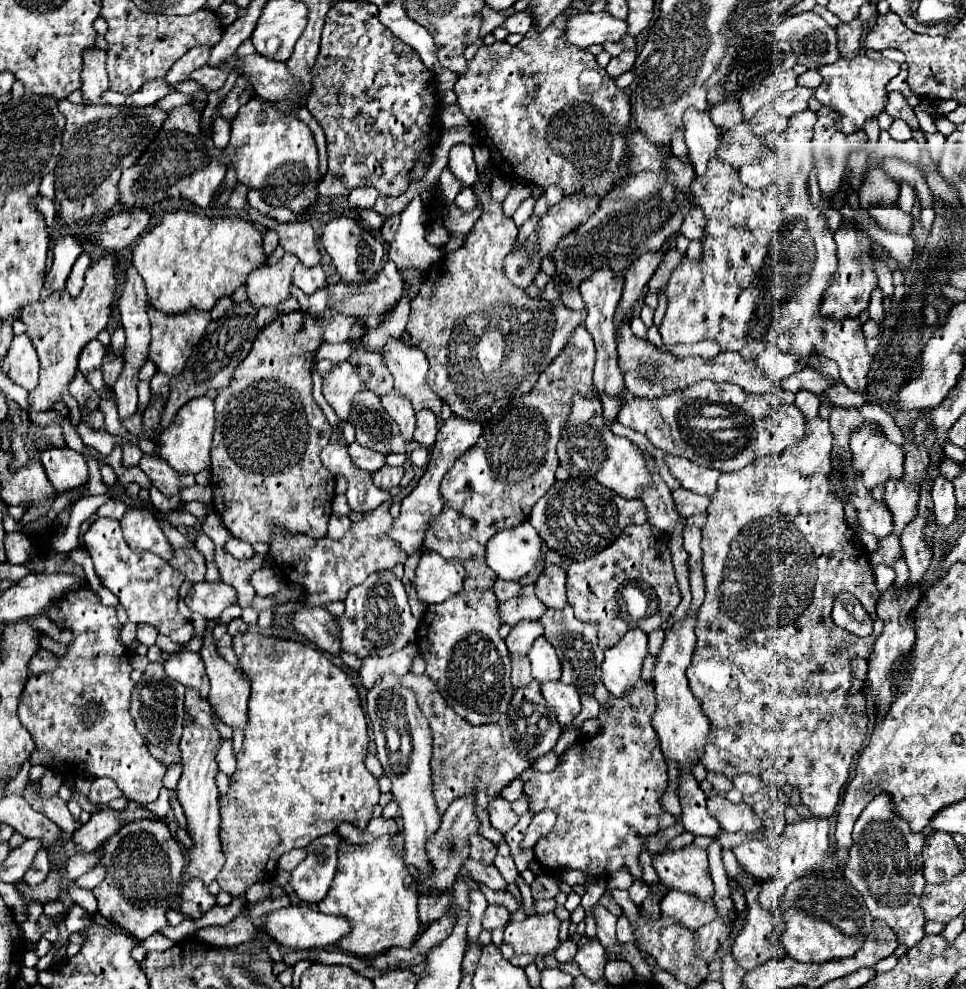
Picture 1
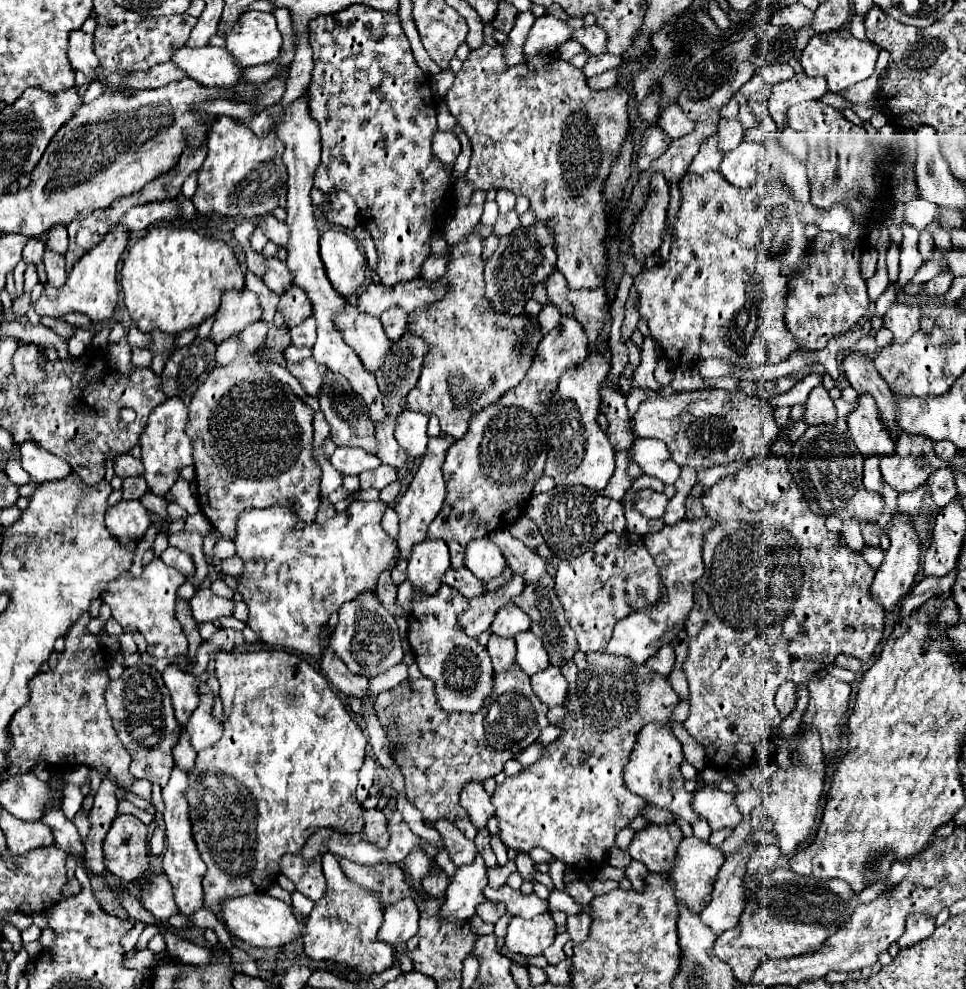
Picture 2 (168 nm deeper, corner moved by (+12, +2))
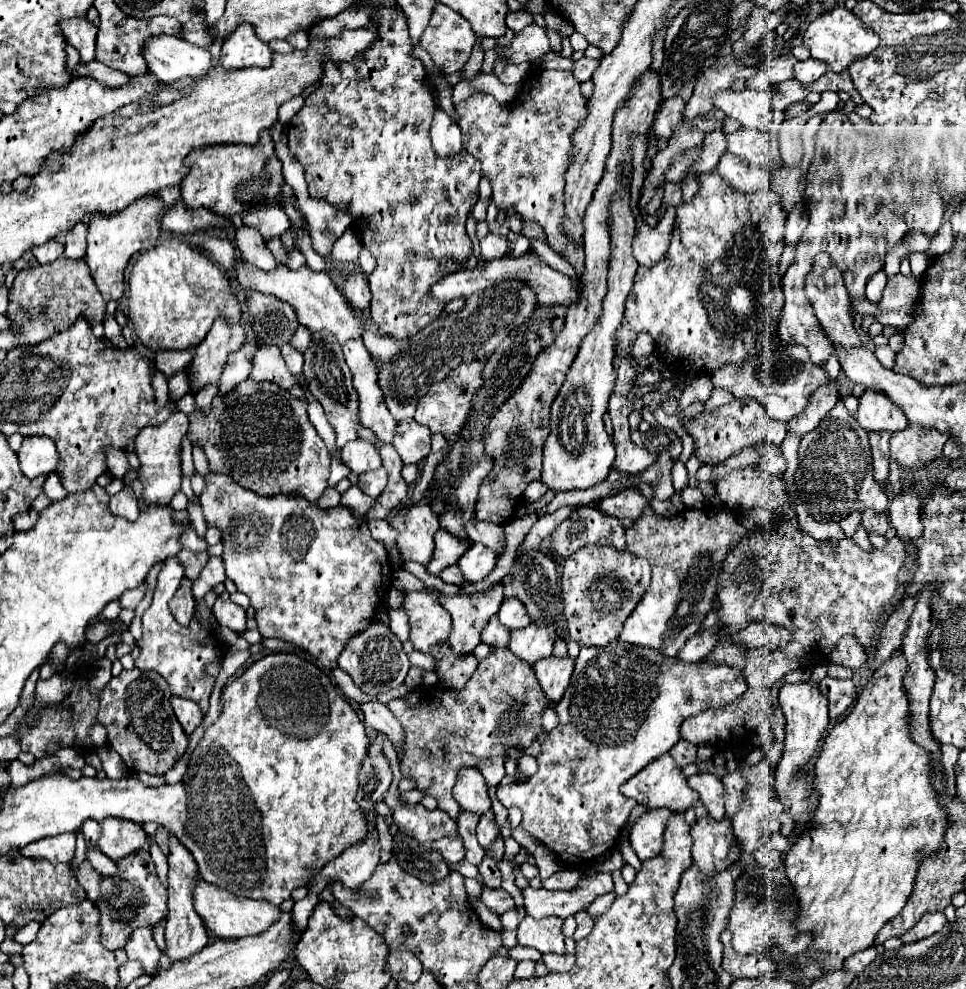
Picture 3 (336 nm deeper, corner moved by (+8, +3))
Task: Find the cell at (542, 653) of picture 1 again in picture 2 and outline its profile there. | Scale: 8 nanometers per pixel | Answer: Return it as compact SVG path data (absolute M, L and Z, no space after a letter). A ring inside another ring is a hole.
M531 630L517 634L515 644L517 644L517 666L527 676L533 676L549 666L547 650L545 650L543 642Z

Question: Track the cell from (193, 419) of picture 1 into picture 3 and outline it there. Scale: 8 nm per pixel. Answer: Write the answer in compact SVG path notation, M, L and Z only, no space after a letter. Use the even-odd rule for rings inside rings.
M173 411L171 417L159 425L159 427L145 427L141 433L135 437L135 455L139 459L139 471L137 477L143 483L143 501L145 503L159 503L167 505L173 495L181 487L181 459L179 459L179 449L181 449L181 439L185 437L189 427L189 419L181 411Z

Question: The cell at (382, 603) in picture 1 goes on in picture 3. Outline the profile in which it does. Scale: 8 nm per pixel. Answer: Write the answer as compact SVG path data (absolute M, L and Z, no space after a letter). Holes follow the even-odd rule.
M371 623L365 633L359 633L349 641L345 651L339 657L339 667L351 675L353 683L363 693L387 693L403 683L409 671L407 655L401 655L401 641L391 633L391 629L383 623Z

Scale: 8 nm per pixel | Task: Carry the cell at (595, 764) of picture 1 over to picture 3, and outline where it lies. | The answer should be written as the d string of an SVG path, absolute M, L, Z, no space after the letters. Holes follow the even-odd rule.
M619 639L603 645L603 647L581 647L579 651L579 657L575 659L575 671L573 671L573 677L571 677L571 683L565 691L565 695L561 697L561 701L553 707L557 717L559 717L559 725L547 733L543 745L541 745L541 755L537 757L537 763L539 763L539 771L533 775L533 777L527 777L523 783L511 783L507 787L501 787L497 789L497 797L499 801L509 809L509 807L519 807L521 813L523 813L523 821L521 821L521 827L527 829L535 839L539 839L543 845L547 845L551 851L555 851L555 855L565 863L565 865L571 865L571 867L577 867L581 865L583 861L591 861L591 859L597 859L601 857L605 851L609 851L615 841L617 841L617 835L621 833L621 829L625 827L627 823L627 817L631 813L631 809L637 805L635 801L629 801L625 795L621 795L619 787L631 779L633 775L637 775L643 767L647 767L651 761L655 761L657 757L661 757L663 753L667 753L679 739L681 739L681 723L691 717L691 715L697 715L705 709L711 709L711 707L721 707L721 705L727 705L731 701L735 701L737 697L741 697L745 693L745 677L739 669L735 667L729 667L729 665L713 665L713 663L705 663L705 661L699 661L699 663L683 663L679 661L677 657L665 657L663 653L655 651L655 649L649 649L649 647L639 647L639 645L629 645L629 643L623 643Z

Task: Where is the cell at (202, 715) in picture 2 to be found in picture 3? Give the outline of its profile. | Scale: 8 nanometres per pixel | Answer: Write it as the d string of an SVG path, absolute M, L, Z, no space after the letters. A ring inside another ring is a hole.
M167 559L159 577L157 577L157 589L151 601L151 607L143 613L141 623L143 623L143 637L137 643L139 647L139 657L135 661L135 667L141 671L157 671L161 677L165 677L167 685L171 687L173 695L179 697L187 697L191 701L195 701L203 713L207 713L209 709L209 695L213 691L215 685L215 677L205 673L205 667L217 659L223 661L223 647L219 645L217 637L213 631L205 629L195 617L191 619L191 623L187 627L179 625L173 615L169 613L169 597L171 593L177 591L179 583L183 579L183 567L179 563L179 559Z

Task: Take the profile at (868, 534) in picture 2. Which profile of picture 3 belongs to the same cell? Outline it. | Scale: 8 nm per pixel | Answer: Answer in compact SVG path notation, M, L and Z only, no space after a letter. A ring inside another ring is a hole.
M871 509L861 511L861 523L863 523L863 527L867 529L867 533L879 533L879 535L885 535L885 531L889 529L887 515L885 515L885 513L871 511Z

